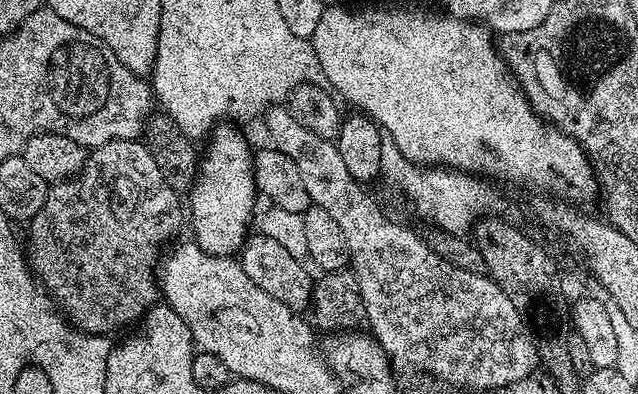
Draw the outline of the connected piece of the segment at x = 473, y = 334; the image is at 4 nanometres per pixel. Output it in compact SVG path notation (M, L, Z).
M276 105L267 108L262 116L261 122L267 126L267 135L271 138L270 146L274 150L285 153L285 157L293 157L293 165L297 165L297 173L301 173L301 181L305 185L305 189L309 189L309 197L312 204L321 209L325 209L325 213L329 213L333 217L333 221L337 221L337 226L341 228L341 234L345 237L345 245L349 256L349 267L355 276L357 285L359 286L359 296L363 302L363 315L365 323L368 323L370 334L380 340L383 348L387 353L387 358L391 361L393 369L396 367L405 367L405 369L419 369L419 367L427 367L431 365L433 369L447 369L447 367L471 367L469 371L473 373L473 365L475 369L480 370L504 370L505 373L513 373L513 371L532 371L540 366L539 350L535 347L535 340L530 331L527 329L526 323L523 322L521 313L517 313L517 309L513 305L513 301L509 301L507 294L496 285L495 280L490 275L478 275L477 273L469 273L465 269L461 269L457 265L453 265L449 261L445 261L432 249L430 242L426 238L419 239L419 235L415 231L410 231L403 223L391 219L388 223L382 223L379 218L382 217L383 211L379 208L374 197L367 192L368 188L364 184L358 183L353 177L353 173L349 173L349 169L345 165L345 160L341 158L338 146L330 139L322 139L317 137L317 133L309 133L309 129L305 129L305 125L297 122L297 117L293 117L293 113L286 105Z

